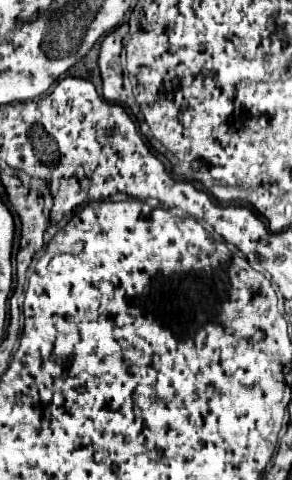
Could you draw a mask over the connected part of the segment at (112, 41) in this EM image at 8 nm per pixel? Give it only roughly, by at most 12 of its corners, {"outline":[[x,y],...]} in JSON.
{"outline":[[129,23],[101,43],[99,69],[103,97],[127,103],[121,65]]}

